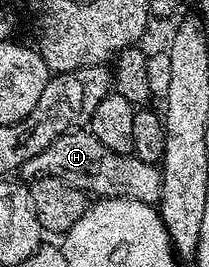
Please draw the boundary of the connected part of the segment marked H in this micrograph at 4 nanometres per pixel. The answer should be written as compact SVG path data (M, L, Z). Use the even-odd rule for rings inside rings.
M75 131L60 135L47 150L24 163L20 173L29 179L55 177L87 194L95 193L98 199L127 197L133 201L143 201L146 205L154 205L162 200L162 170L155 162L153 165L138 156L105 149L100 139L88 131Z

